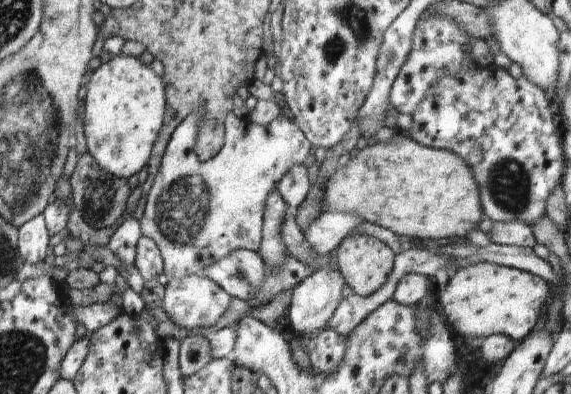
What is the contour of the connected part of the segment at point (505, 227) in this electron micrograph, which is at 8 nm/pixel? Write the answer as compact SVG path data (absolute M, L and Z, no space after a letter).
M493 221L492 228L486 232L486 235L490 238L490 242L496 245L515 245L533 249L533 246L538 243L532 228L523 221Z

